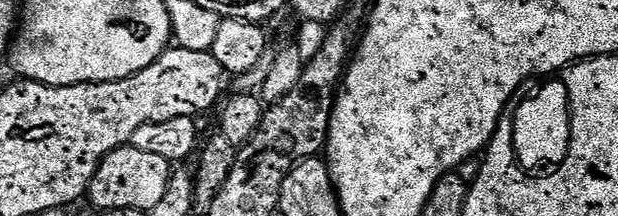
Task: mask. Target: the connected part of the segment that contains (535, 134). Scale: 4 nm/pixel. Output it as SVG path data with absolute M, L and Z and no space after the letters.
M555 78L545 83L518 106L513 126L511 125L511 137L516 160L523 171L539 172L563 163L571 145L571 112L568 106L568 90L562 79Z

